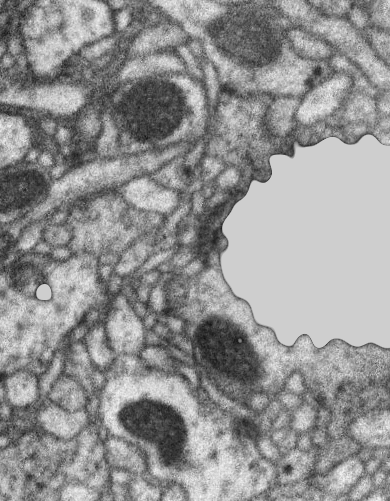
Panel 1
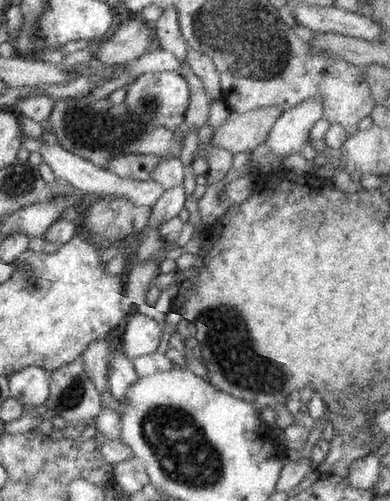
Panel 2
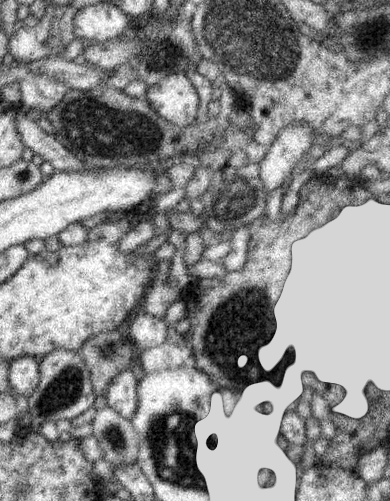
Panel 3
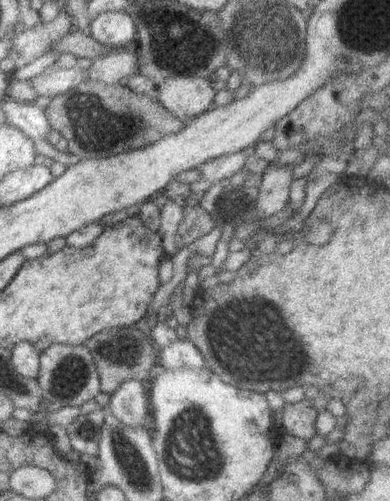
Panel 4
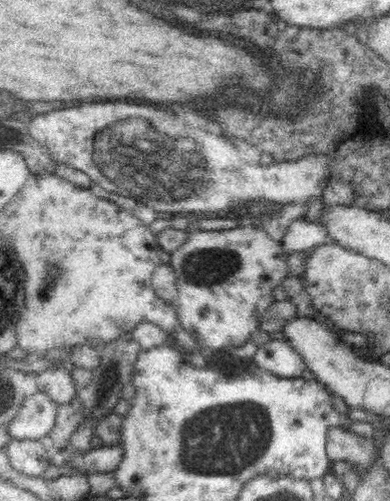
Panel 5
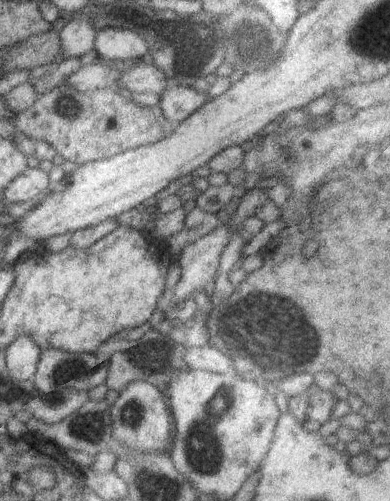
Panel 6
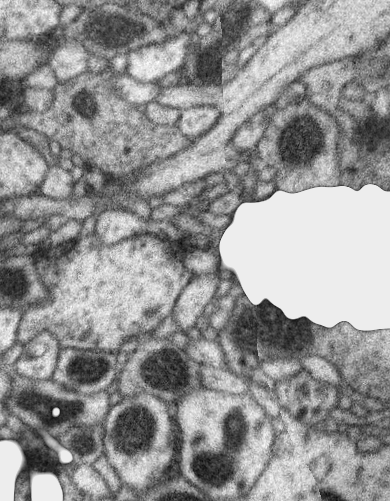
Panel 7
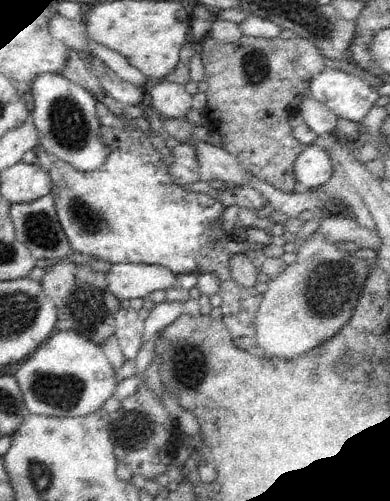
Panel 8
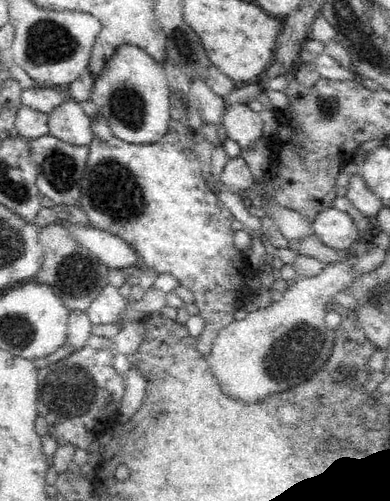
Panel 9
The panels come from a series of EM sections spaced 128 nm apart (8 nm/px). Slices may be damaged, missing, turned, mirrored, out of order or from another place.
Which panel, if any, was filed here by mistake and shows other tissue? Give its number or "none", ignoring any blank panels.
5

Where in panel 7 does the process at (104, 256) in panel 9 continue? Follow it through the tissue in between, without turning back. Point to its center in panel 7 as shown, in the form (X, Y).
(200, 291)

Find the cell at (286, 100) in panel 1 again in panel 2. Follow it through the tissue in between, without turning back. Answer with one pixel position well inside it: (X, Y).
(243, 133)

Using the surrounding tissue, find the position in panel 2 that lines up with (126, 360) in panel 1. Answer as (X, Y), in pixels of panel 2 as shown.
(133, 363)

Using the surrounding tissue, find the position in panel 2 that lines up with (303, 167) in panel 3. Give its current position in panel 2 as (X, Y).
(296, 166)

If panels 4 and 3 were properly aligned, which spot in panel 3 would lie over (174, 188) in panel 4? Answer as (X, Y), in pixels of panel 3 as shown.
(174, 189)

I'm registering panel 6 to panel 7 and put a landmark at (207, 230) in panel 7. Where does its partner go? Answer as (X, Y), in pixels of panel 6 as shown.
(196, 226)

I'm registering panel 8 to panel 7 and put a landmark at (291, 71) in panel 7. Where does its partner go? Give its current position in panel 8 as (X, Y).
(387, 228)

